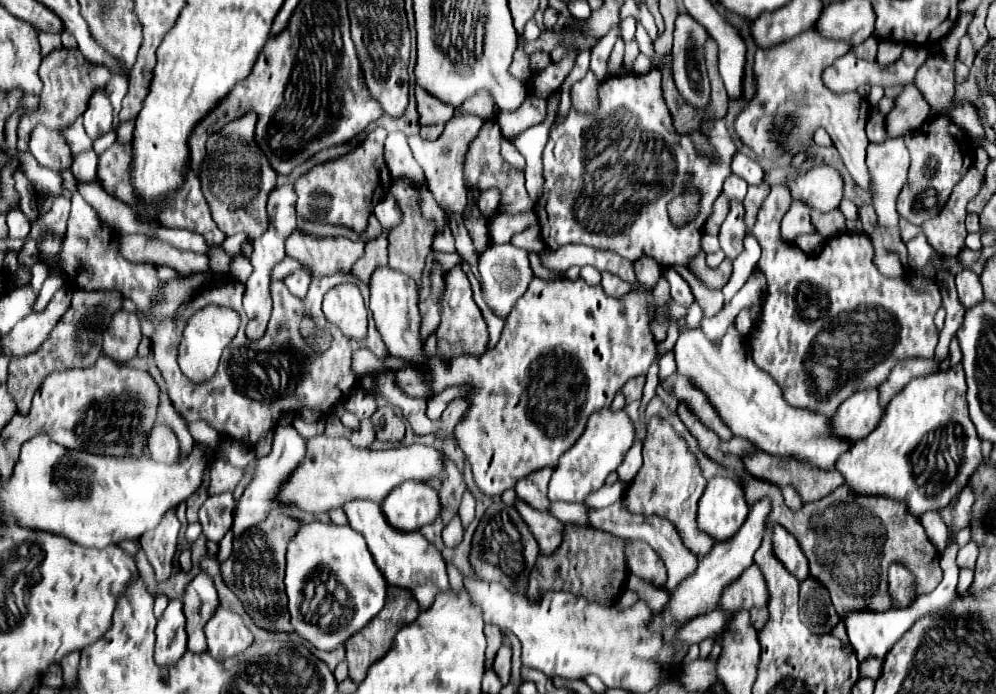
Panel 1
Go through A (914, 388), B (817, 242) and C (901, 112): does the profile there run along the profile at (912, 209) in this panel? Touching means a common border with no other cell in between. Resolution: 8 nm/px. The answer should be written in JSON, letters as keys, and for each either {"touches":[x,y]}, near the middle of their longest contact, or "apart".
{"A":"apart","B":"apart","C":{"touches":[912,131]}}

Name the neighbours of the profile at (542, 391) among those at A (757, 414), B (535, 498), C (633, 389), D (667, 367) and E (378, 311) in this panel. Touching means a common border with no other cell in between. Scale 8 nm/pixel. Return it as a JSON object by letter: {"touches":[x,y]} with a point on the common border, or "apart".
{"A":{"touches":[678,337]},"B":{"touches":[532,472]},"C":{"touches":[632,378]},"D":{"touches":[666,352]},"E":{"touches":[422,367]}}

